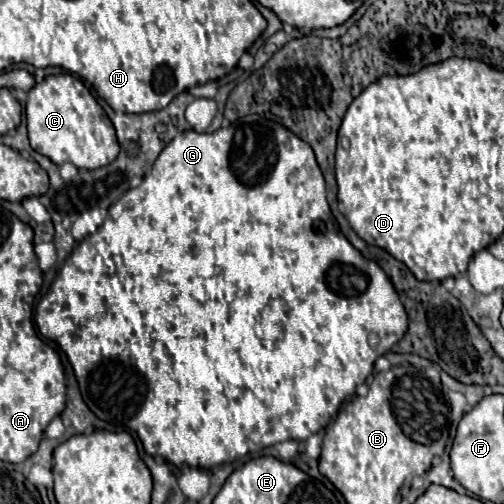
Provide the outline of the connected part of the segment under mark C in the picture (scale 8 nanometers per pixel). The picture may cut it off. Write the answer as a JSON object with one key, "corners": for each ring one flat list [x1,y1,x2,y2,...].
{"corners":[[50,75,34,85,26,99,26,119,32,149,56,165,74,163,78,169,100,169,118,157,120,145,112,121,76,75]]}

